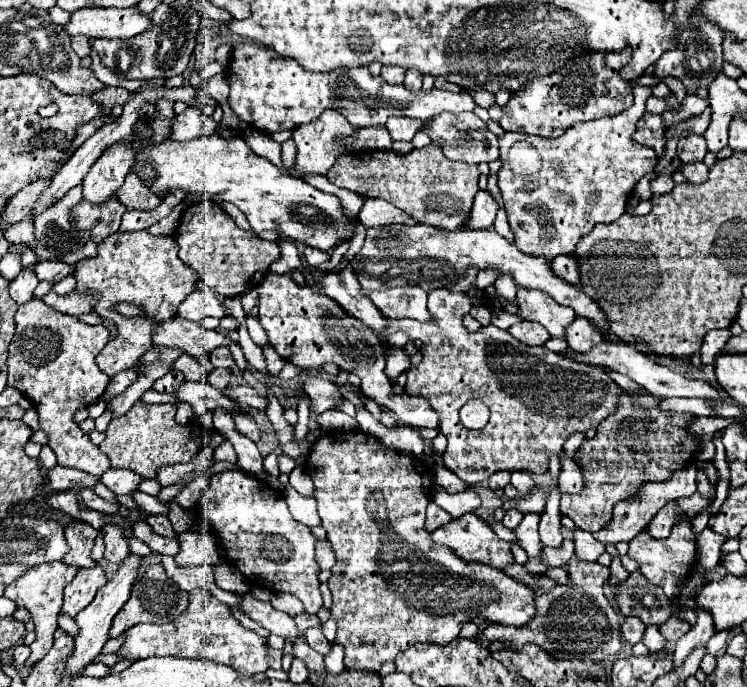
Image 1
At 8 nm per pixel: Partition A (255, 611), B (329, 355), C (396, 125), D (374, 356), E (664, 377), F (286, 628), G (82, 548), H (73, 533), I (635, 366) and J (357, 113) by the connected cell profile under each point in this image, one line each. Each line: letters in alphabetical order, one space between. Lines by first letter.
A F
B D
C
E I
G H
J

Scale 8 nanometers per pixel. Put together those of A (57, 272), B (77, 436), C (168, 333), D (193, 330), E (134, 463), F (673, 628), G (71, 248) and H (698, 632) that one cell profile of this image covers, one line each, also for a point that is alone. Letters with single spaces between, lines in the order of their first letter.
A
B
C D
E
F
G
H

